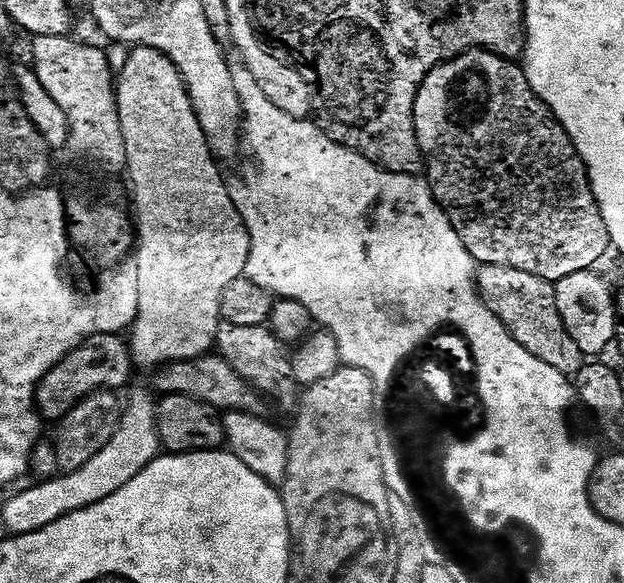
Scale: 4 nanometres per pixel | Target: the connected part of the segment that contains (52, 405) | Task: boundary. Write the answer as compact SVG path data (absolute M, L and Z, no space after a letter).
M97 333L77 345L34 390L36 412L43 422L58 423L70 409L96 391L121 391L130 381L132 350L116 333Z

